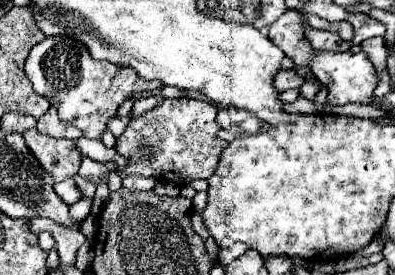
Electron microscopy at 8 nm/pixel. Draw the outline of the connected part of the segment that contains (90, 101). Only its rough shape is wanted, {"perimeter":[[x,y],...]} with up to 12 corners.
{"perimeter":[[45,37],[25,61],[35,93],[101,139],[131,93],[163,85]]}

